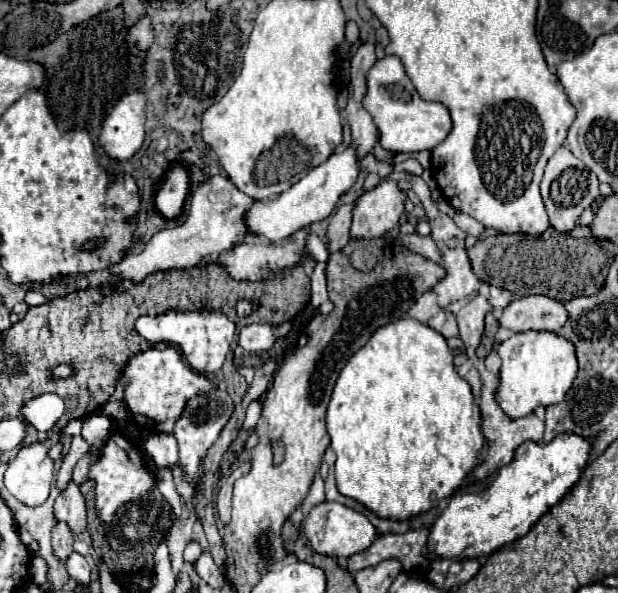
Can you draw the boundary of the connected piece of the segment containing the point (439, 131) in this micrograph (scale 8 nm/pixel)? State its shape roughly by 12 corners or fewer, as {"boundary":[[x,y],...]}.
{"boundary":[[398,56],[368,70],[362,104],[390,152],[432,150],[452,128]]}

